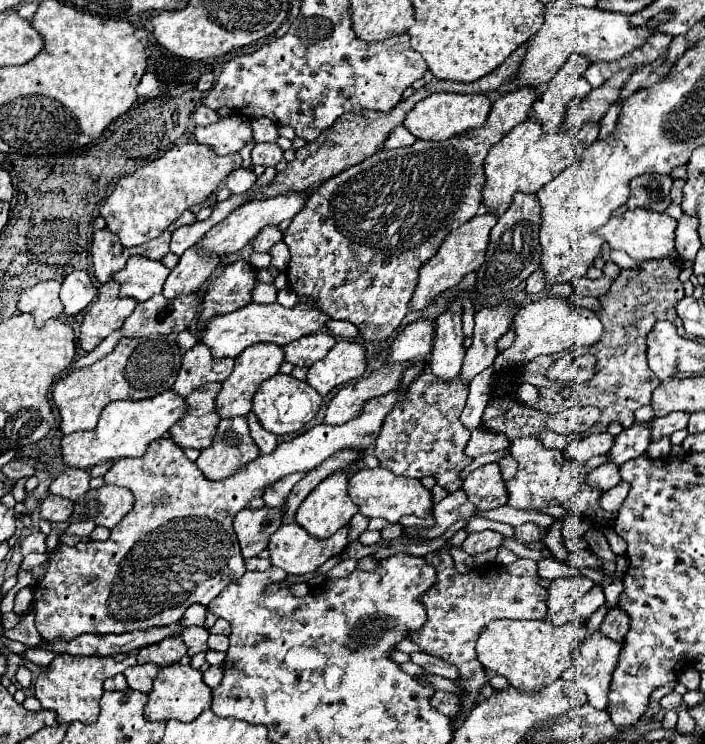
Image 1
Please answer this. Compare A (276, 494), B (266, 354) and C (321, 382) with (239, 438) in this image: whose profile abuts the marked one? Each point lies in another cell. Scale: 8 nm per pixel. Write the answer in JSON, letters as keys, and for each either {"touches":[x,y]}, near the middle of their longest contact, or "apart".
{"A":"apart","B":{"touches":[232,416]},"C":"apart"}

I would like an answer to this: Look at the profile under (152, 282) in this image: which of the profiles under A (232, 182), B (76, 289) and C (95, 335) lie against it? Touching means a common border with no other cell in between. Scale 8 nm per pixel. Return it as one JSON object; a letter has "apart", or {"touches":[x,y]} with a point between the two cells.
{"A":"apart","B":"apart","C":{"touches":[119,291]}}

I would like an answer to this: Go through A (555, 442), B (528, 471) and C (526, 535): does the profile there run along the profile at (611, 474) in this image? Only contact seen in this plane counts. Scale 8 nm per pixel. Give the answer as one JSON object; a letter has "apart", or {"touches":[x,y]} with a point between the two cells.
{"A":"apart","B":{"touches":[593,485]},"C":"apart"}

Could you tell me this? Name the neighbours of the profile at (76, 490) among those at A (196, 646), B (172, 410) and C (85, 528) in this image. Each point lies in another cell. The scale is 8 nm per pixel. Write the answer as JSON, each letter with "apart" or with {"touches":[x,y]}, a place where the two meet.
{"A":"apart","B":{"touches":[76,469]},"C":"apart"}

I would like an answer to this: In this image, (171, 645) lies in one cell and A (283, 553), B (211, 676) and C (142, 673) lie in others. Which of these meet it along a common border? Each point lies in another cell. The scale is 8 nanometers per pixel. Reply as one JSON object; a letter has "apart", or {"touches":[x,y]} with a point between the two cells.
{"A":"apart","B":"apart","C":{"touches":[151,662]}}

